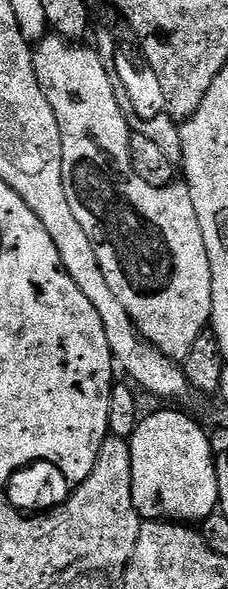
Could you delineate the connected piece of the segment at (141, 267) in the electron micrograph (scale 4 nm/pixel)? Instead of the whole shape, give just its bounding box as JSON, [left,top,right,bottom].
[33,35,212,359]

